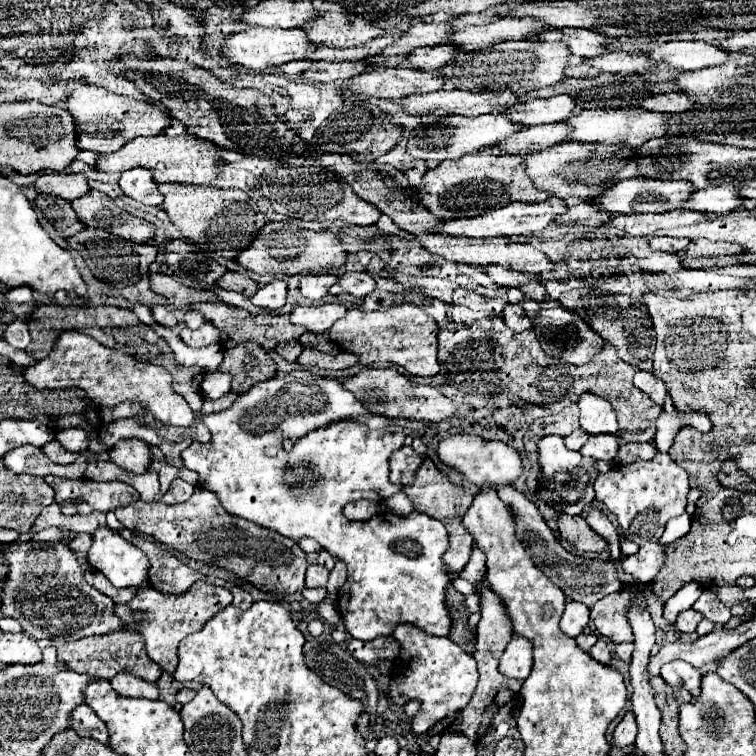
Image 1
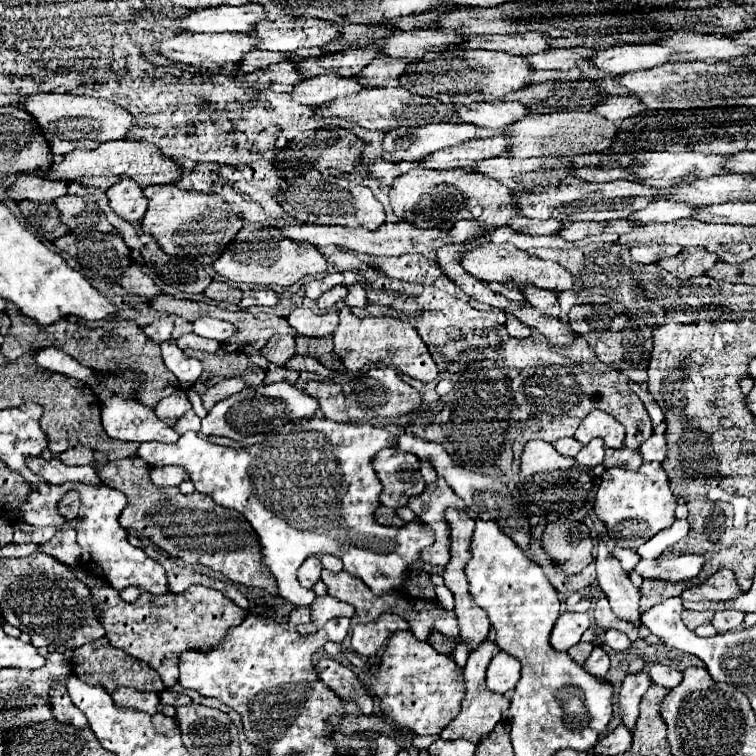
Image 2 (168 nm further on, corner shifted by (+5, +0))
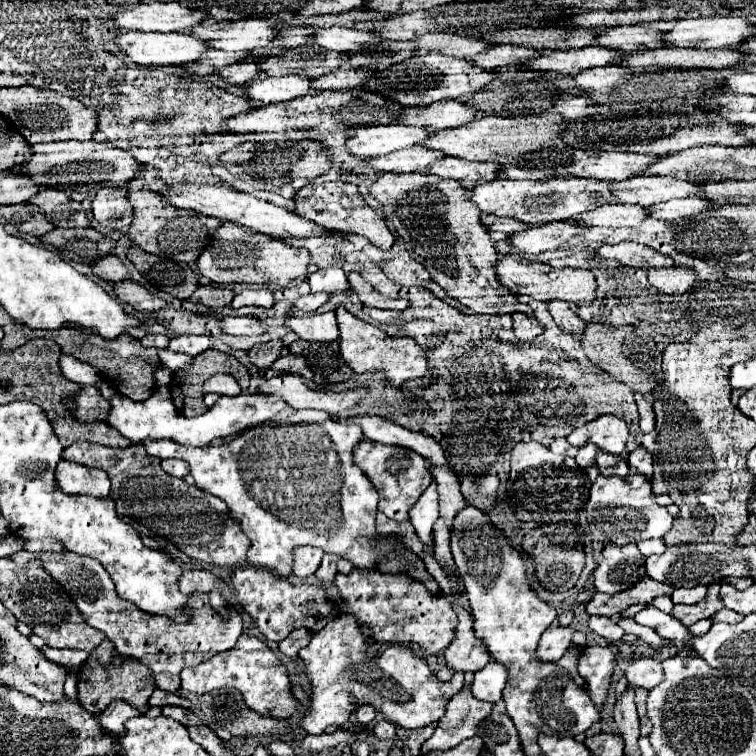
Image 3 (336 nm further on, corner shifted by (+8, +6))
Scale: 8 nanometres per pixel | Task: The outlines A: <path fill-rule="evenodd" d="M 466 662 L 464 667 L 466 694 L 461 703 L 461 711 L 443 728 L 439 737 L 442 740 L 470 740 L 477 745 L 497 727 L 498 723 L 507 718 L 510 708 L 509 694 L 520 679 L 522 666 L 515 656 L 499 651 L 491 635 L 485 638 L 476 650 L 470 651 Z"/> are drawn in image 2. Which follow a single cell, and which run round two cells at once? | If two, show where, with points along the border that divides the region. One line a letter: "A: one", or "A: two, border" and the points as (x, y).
A: two, border (500, 651), (490, 660), (486, 667), (485, 683), (493, 691), (508, 694)

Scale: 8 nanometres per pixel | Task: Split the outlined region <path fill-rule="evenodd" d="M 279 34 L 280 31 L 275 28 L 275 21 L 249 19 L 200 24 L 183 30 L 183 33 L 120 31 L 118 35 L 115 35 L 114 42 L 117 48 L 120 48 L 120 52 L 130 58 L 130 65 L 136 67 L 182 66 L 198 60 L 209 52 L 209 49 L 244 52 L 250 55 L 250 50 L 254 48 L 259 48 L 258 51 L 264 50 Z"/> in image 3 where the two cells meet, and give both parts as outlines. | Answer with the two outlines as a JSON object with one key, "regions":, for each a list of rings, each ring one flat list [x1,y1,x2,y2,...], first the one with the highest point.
{"regions":[[[249,19,200,24,183,30,183,33,197,38,203,45,209,46,209,49,250,55,250,50,254,48,264,50,280,31,275,28,275,21]],[[120,31,115,35,114,42,117,48,120,48,120,52,130,58,130,65,136,67,188,65,209,52,209,46,181,32]]]}

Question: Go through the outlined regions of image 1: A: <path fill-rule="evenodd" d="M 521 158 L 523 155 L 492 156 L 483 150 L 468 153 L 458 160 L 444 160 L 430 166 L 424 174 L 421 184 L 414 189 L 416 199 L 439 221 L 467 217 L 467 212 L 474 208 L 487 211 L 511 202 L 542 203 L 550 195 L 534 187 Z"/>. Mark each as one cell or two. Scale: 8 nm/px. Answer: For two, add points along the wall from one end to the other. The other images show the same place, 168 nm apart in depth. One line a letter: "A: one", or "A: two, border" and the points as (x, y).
A: one

